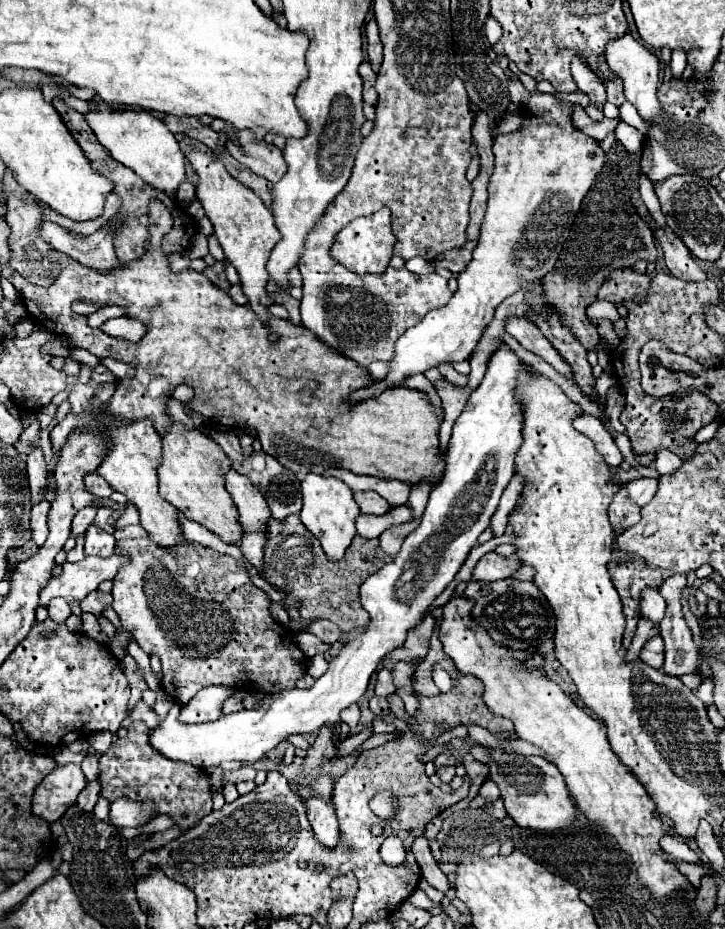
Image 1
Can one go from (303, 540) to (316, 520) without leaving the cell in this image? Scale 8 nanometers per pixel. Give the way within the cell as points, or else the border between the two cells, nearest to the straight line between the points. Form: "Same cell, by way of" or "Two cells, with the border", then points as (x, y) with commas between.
Two cells, with the border (299, 515), (306, 529), (320, 541), (324, 553), (333, 562), (341, 561), (344, 558), (348, 547), (350, 547), (353, 538), (357, 534)

